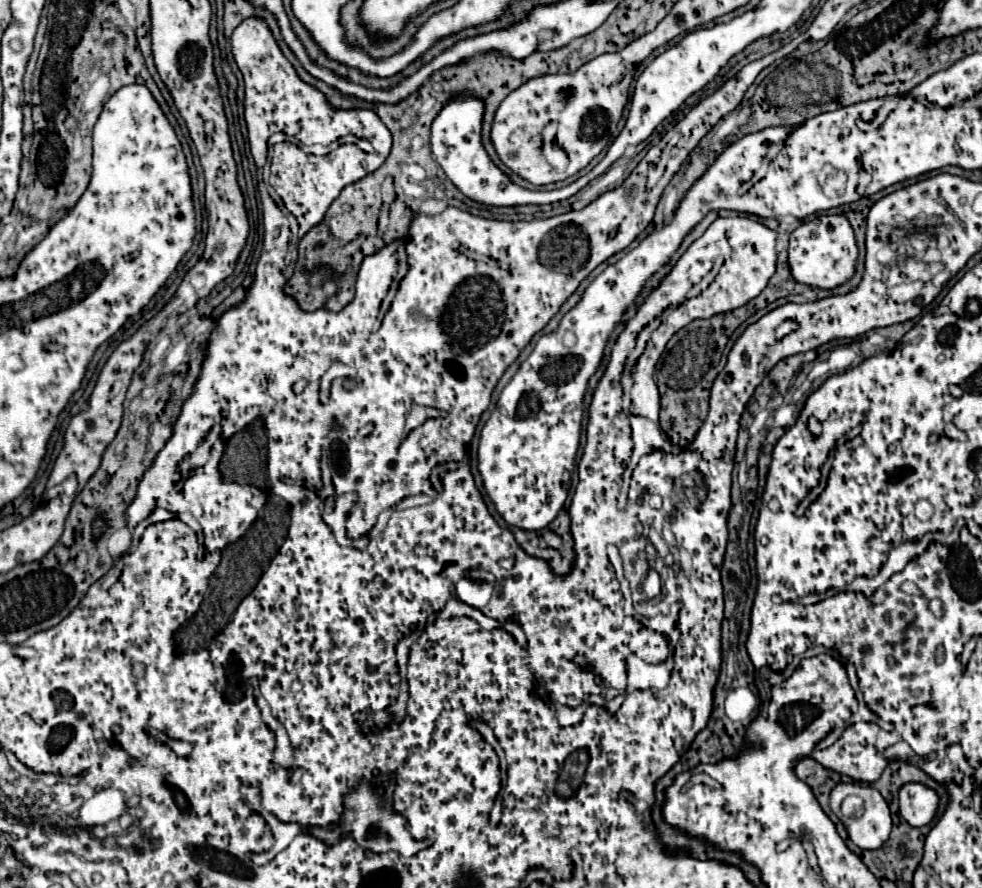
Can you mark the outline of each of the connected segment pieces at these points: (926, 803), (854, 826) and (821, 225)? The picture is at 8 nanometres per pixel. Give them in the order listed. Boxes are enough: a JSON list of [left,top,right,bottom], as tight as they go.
[[899,784,937,826],[831,782,891,850],[789,214,859,290]]

